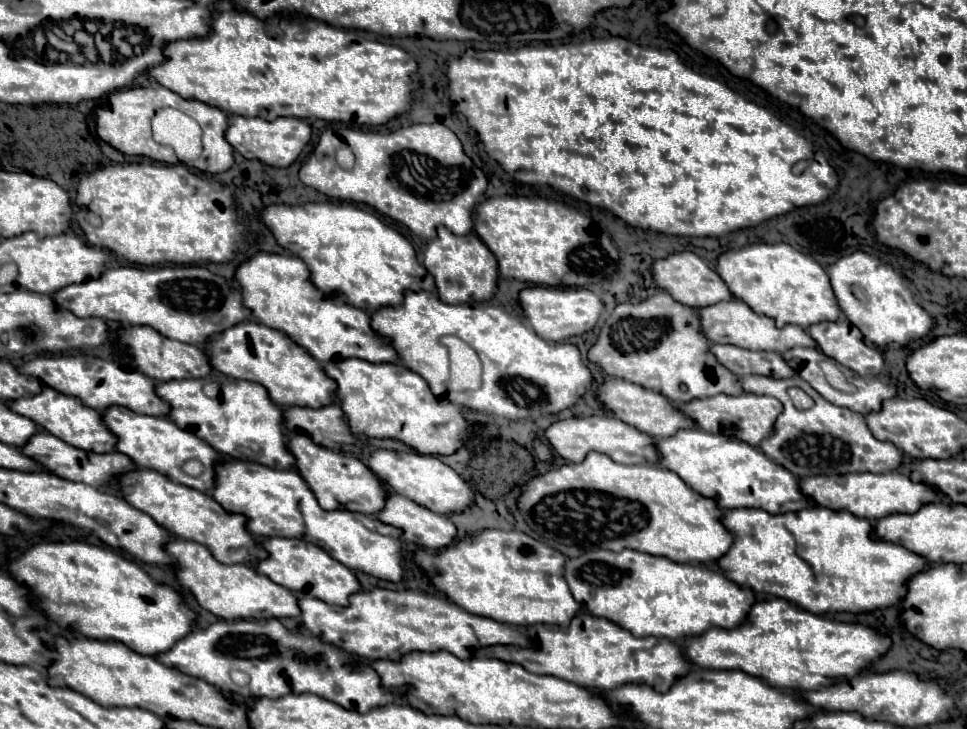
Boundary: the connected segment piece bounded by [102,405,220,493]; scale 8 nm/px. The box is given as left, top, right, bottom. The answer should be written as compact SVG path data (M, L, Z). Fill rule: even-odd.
M112 405L104 411L102 415L102 423L110 429L110 433L118 439L116 441L116 451L126 455L128 459L132 459L138 467L142 469L152 469L162 473L164 477L178 481L186 487L198 489L202 493L210 491L214 485L214 461L220 457L208 443L204 443L202 439L198 439L196 435L192 435L190 431L184 431L180 427L176 427L170 419L166 417L150 417L150 415L138 415L126 407L118 407ZM190 459L198 459L204 465L202 475L192 477L188 473L184 473L184 463Z

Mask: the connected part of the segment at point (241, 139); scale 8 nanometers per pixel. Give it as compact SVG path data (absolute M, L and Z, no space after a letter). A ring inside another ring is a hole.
M228 117L226 141L244 157L244 159L258 159L272 167L288 167L300 155L304 145L310 141L310 125L304 119L294 117L278 117L276 121L266 121L262 117Z

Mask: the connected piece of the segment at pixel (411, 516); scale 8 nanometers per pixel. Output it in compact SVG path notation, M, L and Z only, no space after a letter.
M390 491L384 509L376 513L376 519L398 527L402 531L402 541L412 541L428 549L442 549L452 545L456 527L440 513L434 513L414 501Z

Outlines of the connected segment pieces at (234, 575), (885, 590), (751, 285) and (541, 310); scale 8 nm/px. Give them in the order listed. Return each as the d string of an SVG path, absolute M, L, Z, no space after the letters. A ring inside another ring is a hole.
M170 539L164 543L164 551L172 555L178 565L174 567L178 583L186 587L198 605L216 617L222 619L280 619L280 617L298 617L298 601L292 591L286 587L270 581L264 575L258 575L254 567L246 563L236 563L236 565L222 565L218 563L210 551L194 541L184 541L184 539Z
M810 507L802 511L788 511L780 515L770 515L762 509L732 509L722 515L724 527L732 533L734 543L730 555L726 553L716 561L716 565L740 587L748 587L754 593L774 595L814 613L862 613L880 607L896 605L906 595L906 579L926 565L926 559L910 553L908 549L870 539L870 521L858 519L846 511L832 511L826 507Z
M756 243L728 249L714 261L714 269L736 299L744 301L754 313L774 319L778 327L792 323L806 329L820 321L836 321L840 315L828 273L812 257L788 243Z
M526 287L518 295L518 303L520 303L522 313L528 319L530 327L546 341L564 341L572 335L582 335L596 325L600 313L602 313L602 303L600 303L598 295L594 295L588 289Z

